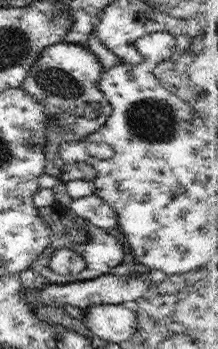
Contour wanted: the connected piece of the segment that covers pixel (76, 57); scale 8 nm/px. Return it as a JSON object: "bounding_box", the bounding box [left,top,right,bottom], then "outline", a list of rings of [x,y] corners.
{"bounding_box":[21,42,112,183],"outline":[[[58,42],[48,46],[43,50],[40,59],[32,65],[29,71],[28,79],[21,85],[26,93],[29,93],[34,99],[37,99],[44,106],[48,115],[59,113],[61,109],[69,109],[75,113],[78,119],[78,127],[70,128],[67,133],[61,133],[54,129],[50,141],[58,141],[56,145],[45,145],[45,173],[62,179],[63,183],[80,179],[74,177],[74,165],[58,165],[58,145],[64,142],[73,142],[83,140],[87,135],[94,133],[99,127],[104,125],[108,116],[112,113],[110,102],[102,93],[99,81],[103,75],[103,67],[96,55],[87,49],[85,44]]]}

